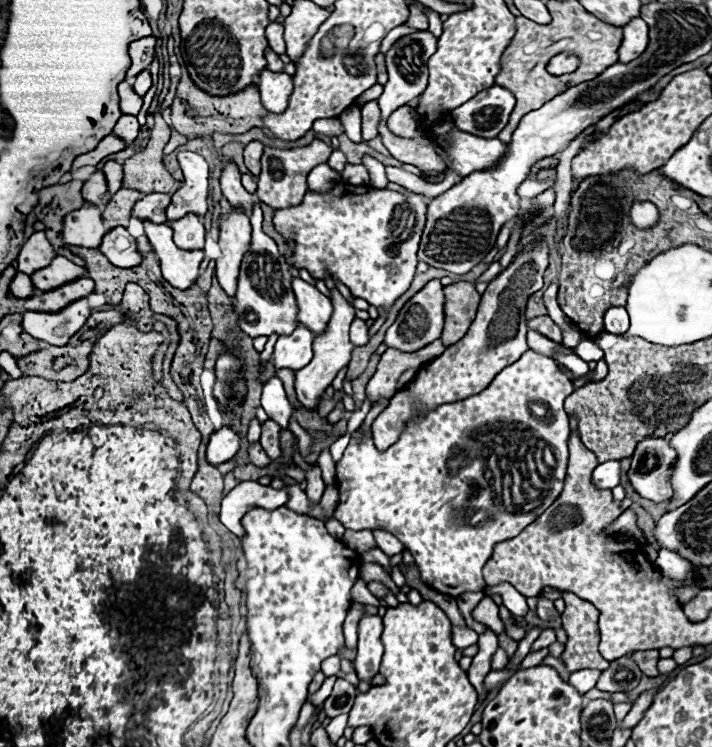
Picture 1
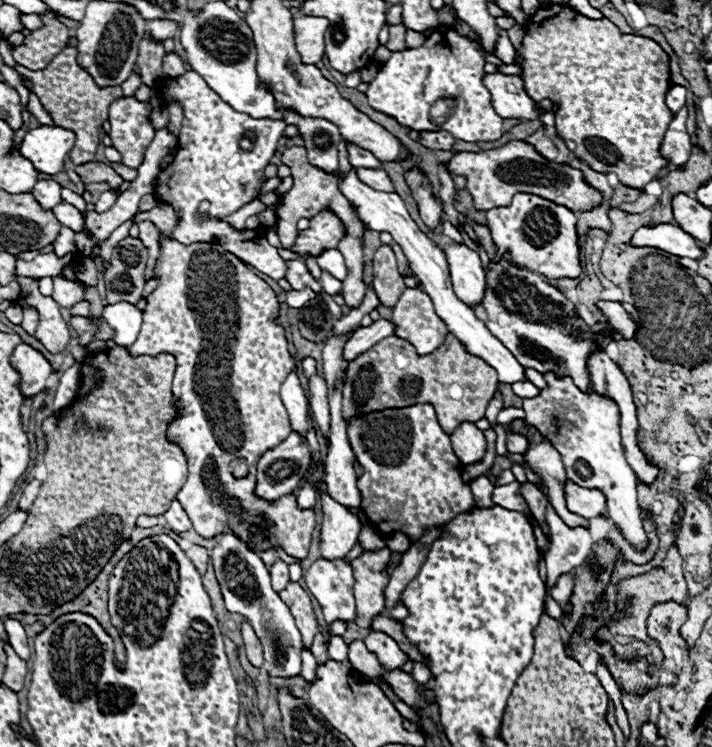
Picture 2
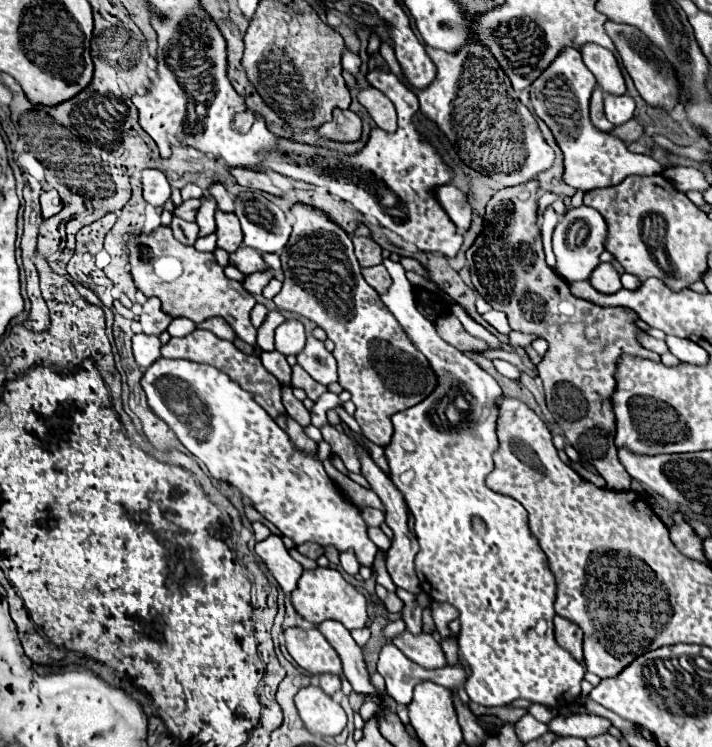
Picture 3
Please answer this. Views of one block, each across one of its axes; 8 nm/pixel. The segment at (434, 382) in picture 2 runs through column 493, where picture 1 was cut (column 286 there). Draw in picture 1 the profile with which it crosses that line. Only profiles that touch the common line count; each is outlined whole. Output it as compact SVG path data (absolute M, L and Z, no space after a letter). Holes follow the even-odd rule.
M276 370L276 378L282 380L284 392L286 392L286 396L288 396L288 400L290 400L290 404L292 404L294 408L300 408L300 410L304 410L304 412L316 412L316 410L304 408L304 406L296 400L296 394L294 394L294 372L292 372L292 370Z

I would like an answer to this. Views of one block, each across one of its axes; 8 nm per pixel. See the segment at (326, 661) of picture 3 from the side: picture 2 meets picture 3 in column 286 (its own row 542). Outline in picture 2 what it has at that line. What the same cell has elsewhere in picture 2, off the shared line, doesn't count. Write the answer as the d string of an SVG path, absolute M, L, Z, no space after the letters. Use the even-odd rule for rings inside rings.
M544 374L548 388L540 390L538 398L524 398L524 420L528 420L528 424L536 426L540 430L542 436L548 436L554 444L554 448L560 452L568 480L580 484L582 488L596 488L596 490L604 490L606 498L608 498L608 514L612 518L612 522L620 528L622 536L630 542L630 546L638 552L648 548L648 534L644 530L644 518L642 518L642 508L638 504L638 490L636 490L636 472L632 470L632 466L626 462L626 454L624 448L620 444L620 410L618 406L608 400L606 396L600 396L596 392L582 392L578 386L572 384L572 380L562 378L558 380L556 376L548 376Z

